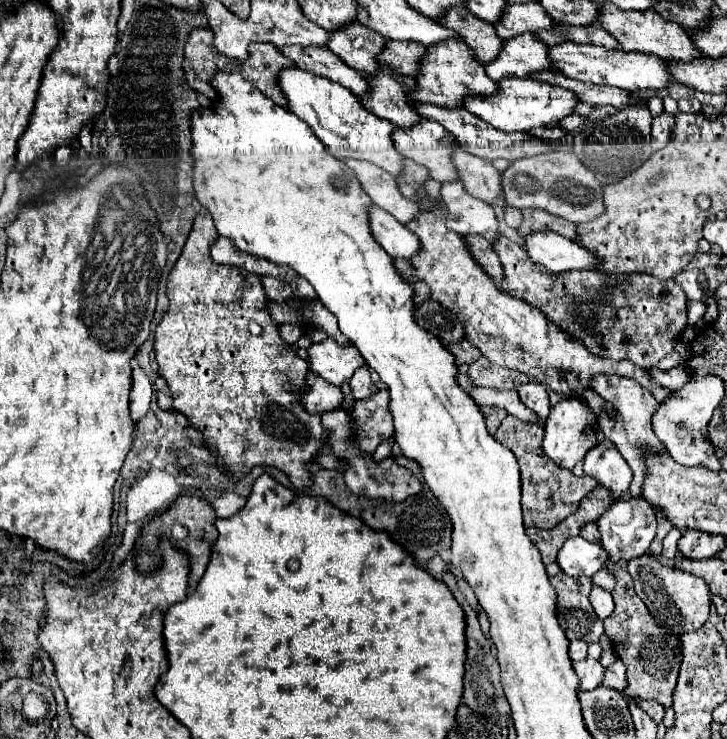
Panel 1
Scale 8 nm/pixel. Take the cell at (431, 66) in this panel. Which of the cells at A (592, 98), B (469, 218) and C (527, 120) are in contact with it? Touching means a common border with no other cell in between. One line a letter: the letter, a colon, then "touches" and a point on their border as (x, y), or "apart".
A: apart
B: apart
C: touches (479, 95)

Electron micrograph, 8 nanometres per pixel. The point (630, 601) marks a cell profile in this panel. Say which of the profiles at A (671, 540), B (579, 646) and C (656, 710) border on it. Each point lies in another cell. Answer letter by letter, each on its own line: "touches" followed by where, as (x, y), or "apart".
A: apart
B: apart
C: touches (652, 700)

